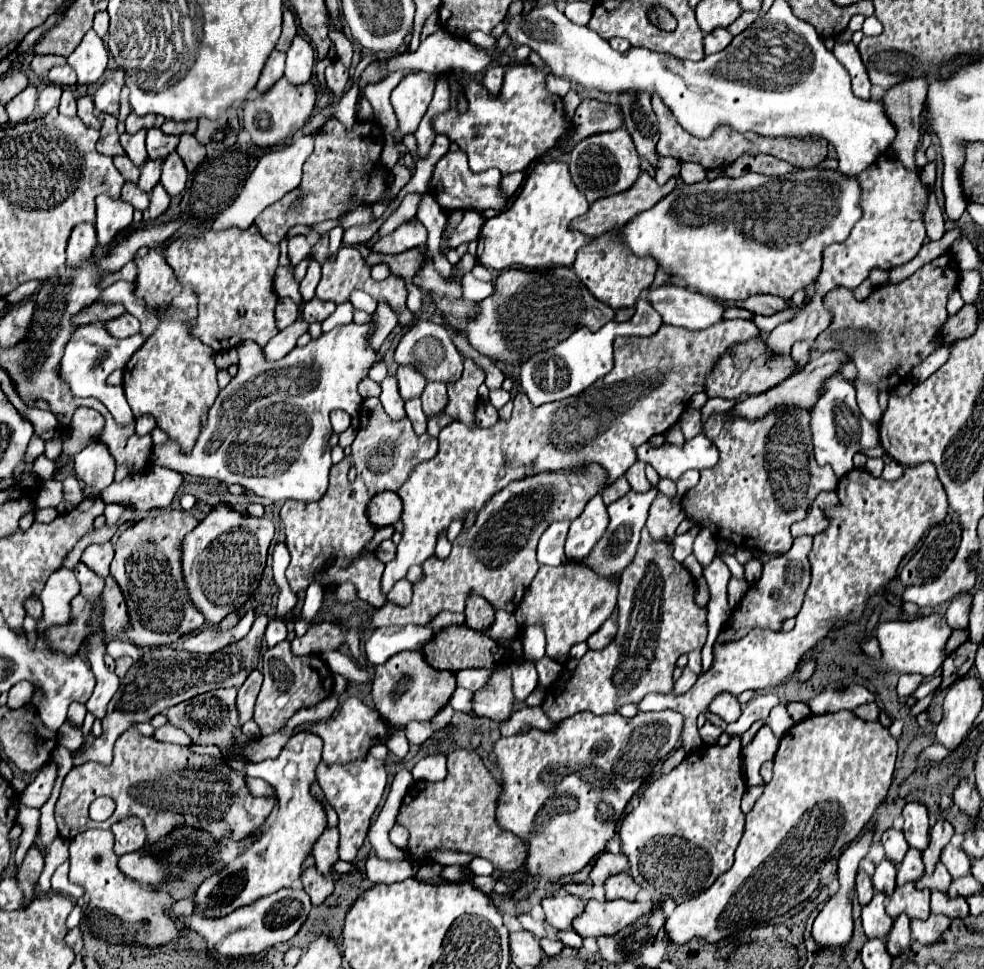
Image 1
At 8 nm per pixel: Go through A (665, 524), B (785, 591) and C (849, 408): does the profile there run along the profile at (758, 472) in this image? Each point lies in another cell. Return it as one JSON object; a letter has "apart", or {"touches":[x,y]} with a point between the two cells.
{"A":{"touches":[683,509]},"B":{"touches":[781,554]},"C":{"touches":[814,450]}}

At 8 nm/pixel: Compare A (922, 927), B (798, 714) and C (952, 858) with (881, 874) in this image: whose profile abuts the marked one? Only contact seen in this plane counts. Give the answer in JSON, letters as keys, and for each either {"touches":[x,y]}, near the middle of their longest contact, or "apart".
{"A":"apart","B":"apart","C":"apart"}

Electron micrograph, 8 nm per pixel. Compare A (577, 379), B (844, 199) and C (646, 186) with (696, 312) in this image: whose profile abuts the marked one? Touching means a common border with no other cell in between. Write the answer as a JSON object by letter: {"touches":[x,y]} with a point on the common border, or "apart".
{"A":{"touches":[654,309]},"B":{"touches":[697,291]},"C":"apart"}

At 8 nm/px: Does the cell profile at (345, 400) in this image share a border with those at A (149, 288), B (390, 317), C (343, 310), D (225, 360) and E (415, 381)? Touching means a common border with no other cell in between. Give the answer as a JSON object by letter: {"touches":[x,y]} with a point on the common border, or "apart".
{"A":{"touches":[198,430]},"B":{"touches":[371,335]},"C":{"touches":[338,326]},"D":{"touches":[237,355]},"E":"apart"}

